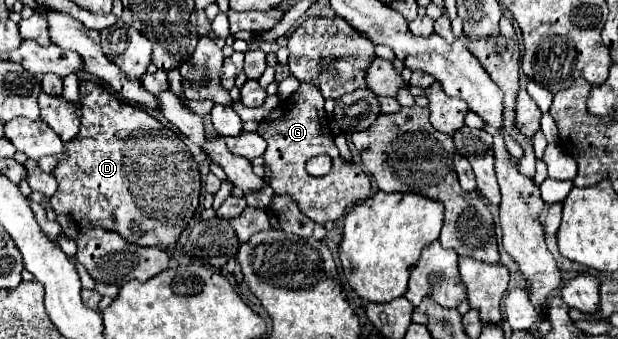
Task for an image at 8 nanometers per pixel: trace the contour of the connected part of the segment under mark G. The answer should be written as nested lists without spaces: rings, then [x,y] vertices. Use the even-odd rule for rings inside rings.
[[[300,84],[300,88],[290,98],[282,100],[280,106],[258,124],[256,132],[268,142],[264,166],[268,170],[268,182],[272,190],[276,194],[292,196],[298,202],[298,208],[310,220],[318,224],[334,222],[342,218],[352,206],[370,196],[370,178],[362,166],[356,162],[346,162],[340,156],[330,132],[324,98],[318,88],[314,88],[314,84]],[[316,154],[328,154],[332,158],[332,170],[326,176],[310,176],[306,172],[306,162]]]

